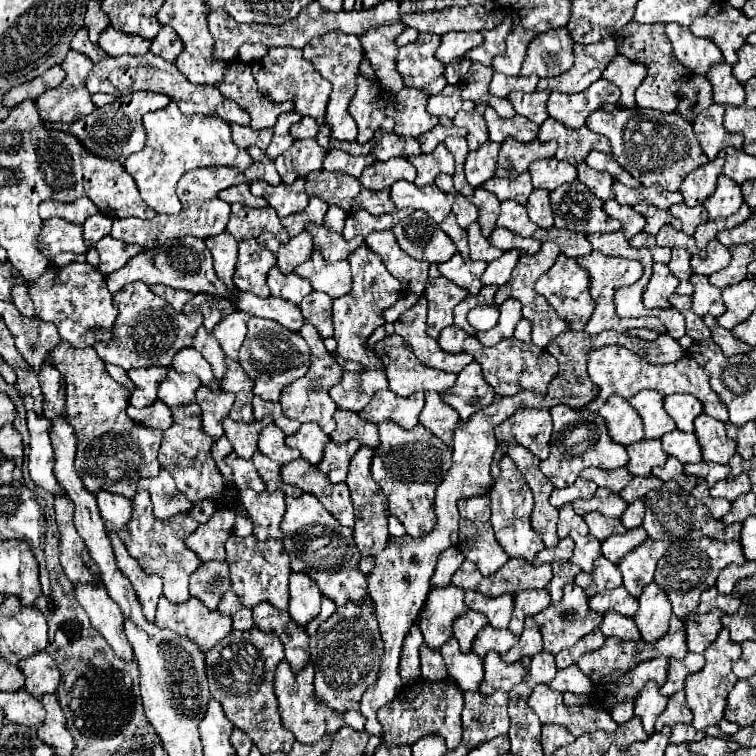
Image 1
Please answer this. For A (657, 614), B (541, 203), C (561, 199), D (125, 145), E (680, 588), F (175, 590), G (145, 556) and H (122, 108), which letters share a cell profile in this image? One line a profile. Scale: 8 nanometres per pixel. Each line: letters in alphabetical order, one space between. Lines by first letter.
A
B
C
D H
E
F G

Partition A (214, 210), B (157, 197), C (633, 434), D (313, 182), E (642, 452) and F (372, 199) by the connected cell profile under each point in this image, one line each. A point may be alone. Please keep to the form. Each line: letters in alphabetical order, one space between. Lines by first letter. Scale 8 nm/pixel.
A
B
C
D F
E

